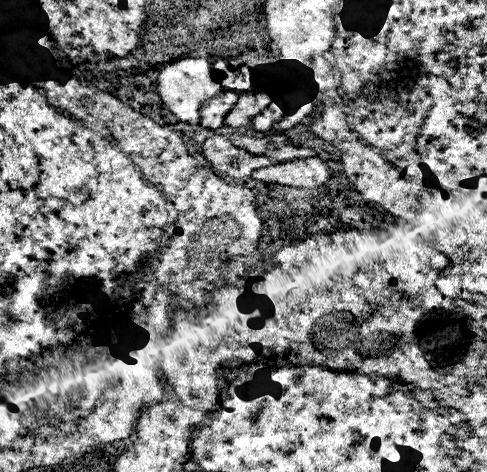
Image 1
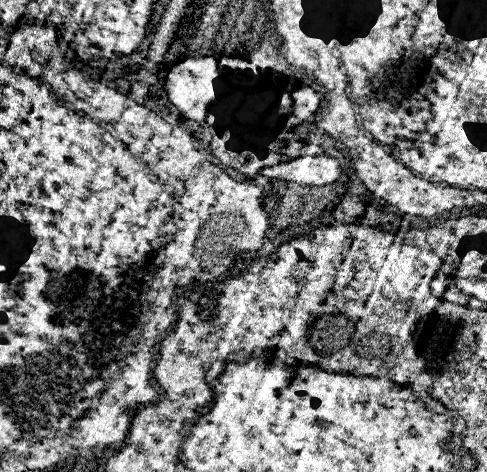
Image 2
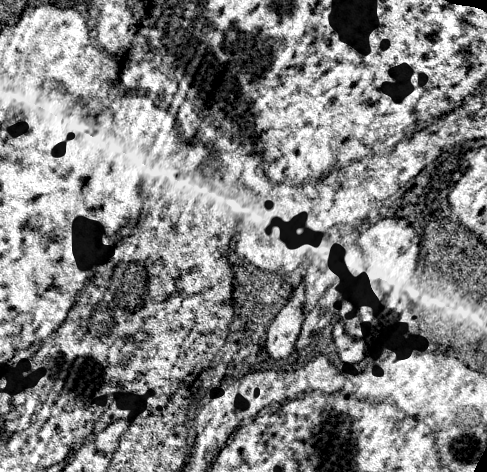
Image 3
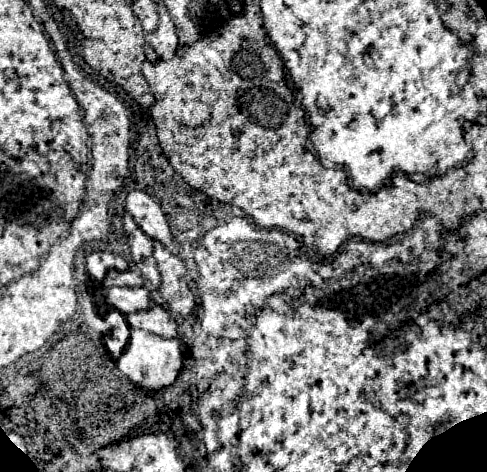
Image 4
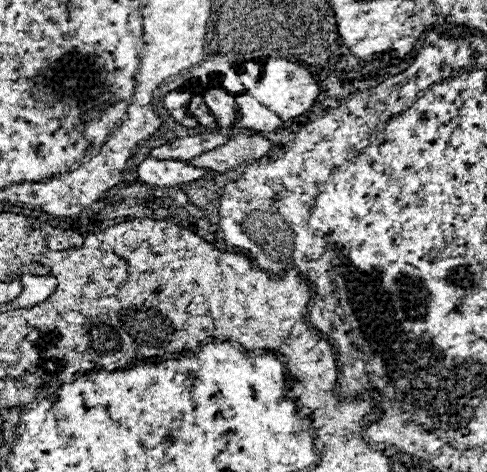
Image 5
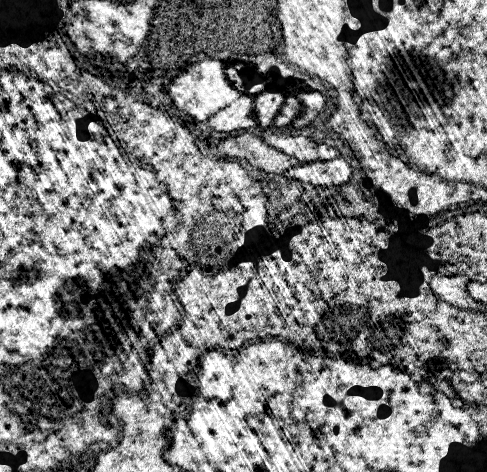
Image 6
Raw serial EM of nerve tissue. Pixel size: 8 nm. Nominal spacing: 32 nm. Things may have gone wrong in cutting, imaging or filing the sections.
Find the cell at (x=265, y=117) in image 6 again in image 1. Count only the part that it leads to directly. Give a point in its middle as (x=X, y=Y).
(x=240, y=116)

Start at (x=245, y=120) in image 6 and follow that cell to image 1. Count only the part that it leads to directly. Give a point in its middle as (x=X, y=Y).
(x=213, y=112)

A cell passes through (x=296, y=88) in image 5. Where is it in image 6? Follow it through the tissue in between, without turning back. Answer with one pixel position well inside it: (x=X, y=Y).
(x=202, y=90)

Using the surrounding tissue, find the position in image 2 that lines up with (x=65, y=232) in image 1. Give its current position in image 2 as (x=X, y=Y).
(x=71, y=229)

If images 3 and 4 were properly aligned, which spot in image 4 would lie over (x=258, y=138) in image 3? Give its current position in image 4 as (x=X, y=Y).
(x=313, y=303)

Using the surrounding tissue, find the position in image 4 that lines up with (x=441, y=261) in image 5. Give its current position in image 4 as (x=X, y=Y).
(x=382, y=381)

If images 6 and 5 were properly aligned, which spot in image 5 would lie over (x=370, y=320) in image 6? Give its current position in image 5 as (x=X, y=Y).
(x=116, y=320)

